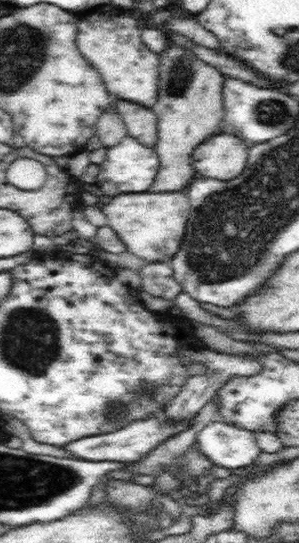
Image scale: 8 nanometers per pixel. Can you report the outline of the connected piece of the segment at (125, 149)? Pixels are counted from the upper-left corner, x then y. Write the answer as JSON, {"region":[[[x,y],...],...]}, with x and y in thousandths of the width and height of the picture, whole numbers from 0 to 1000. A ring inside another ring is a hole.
{"region":[[[428,249],[405,256],[391,267],[361,273],[351,295],[328,306],[331,319],[318,339],[344,359],[478,355],[478,352],[492,352],[492,341],[505,341],[505,333],[518,333],[518,319],[532,311],[532,293],[512,274],[485,271],[475,262]]]}

